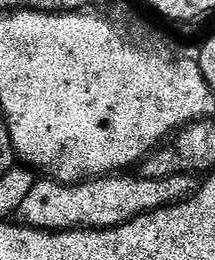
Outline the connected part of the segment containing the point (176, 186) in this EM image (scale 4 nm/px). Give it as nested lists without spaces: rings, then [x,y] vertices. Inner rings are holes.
[[[108,174],[94,180],[85,180],[81,184],[61,184],[50,178],[39,178],[36,179],[33,190],[29,190],[26,195],[25,202],[21,202],[17,220],[26,227],[40,228],[46,232],[66,232],[77,228],[116,228],[133,218],[144,216],[146,212],[156,212],[191,199],[197,191],[196,181],[191,180],[194,179],[187,174],[170,176],[164,180],[145,178],[142,175],[134,180],[131,174]]]

